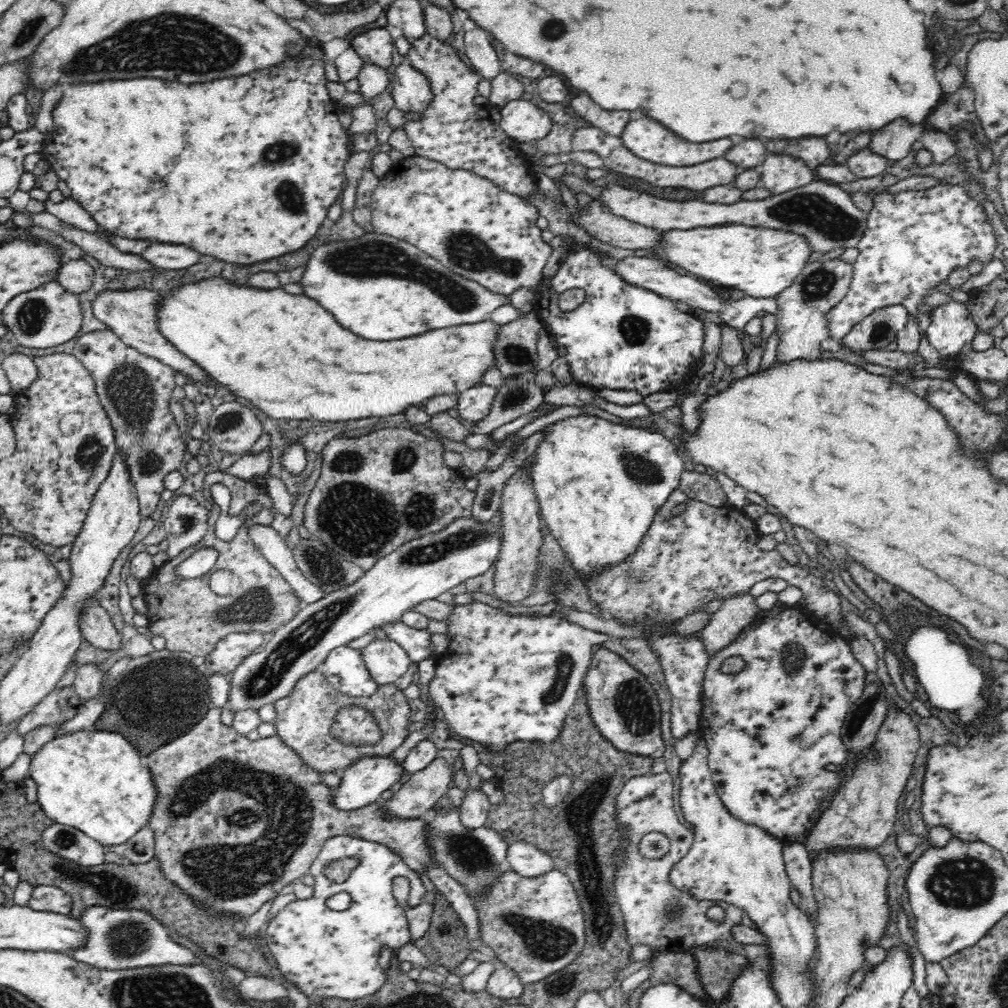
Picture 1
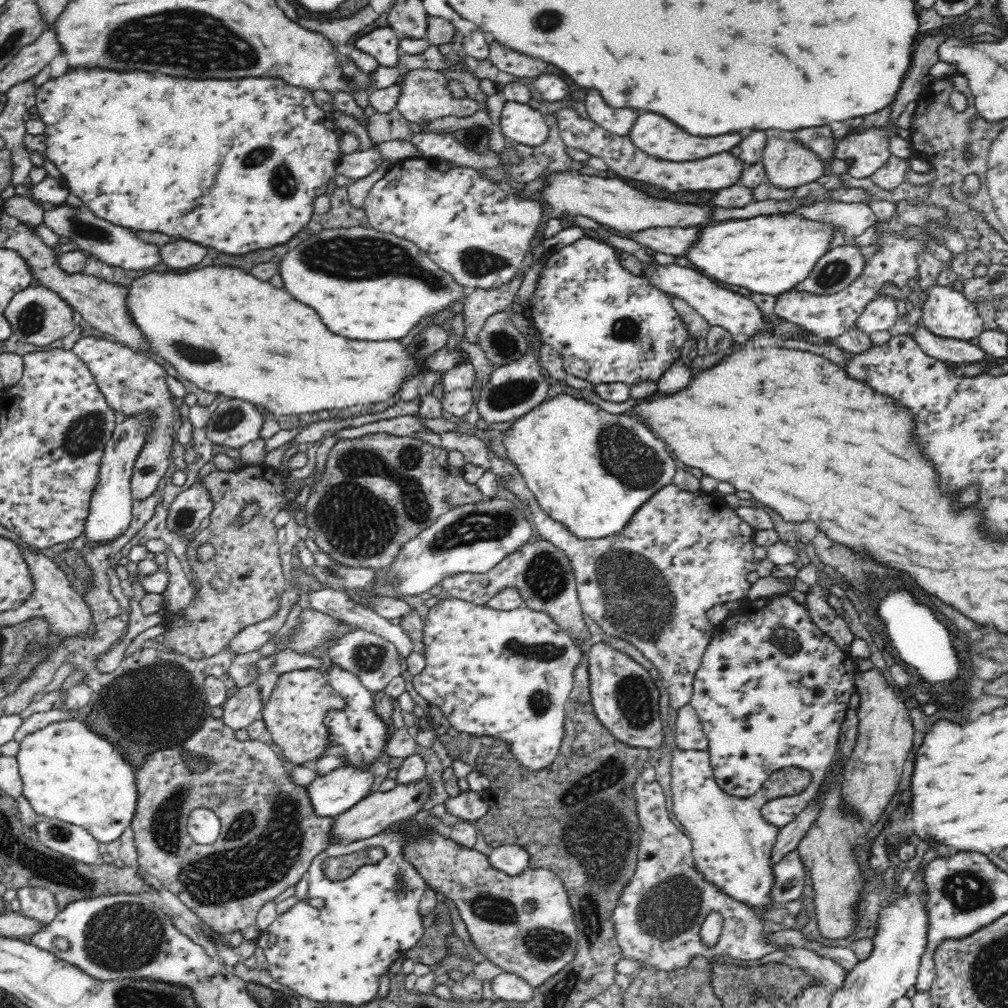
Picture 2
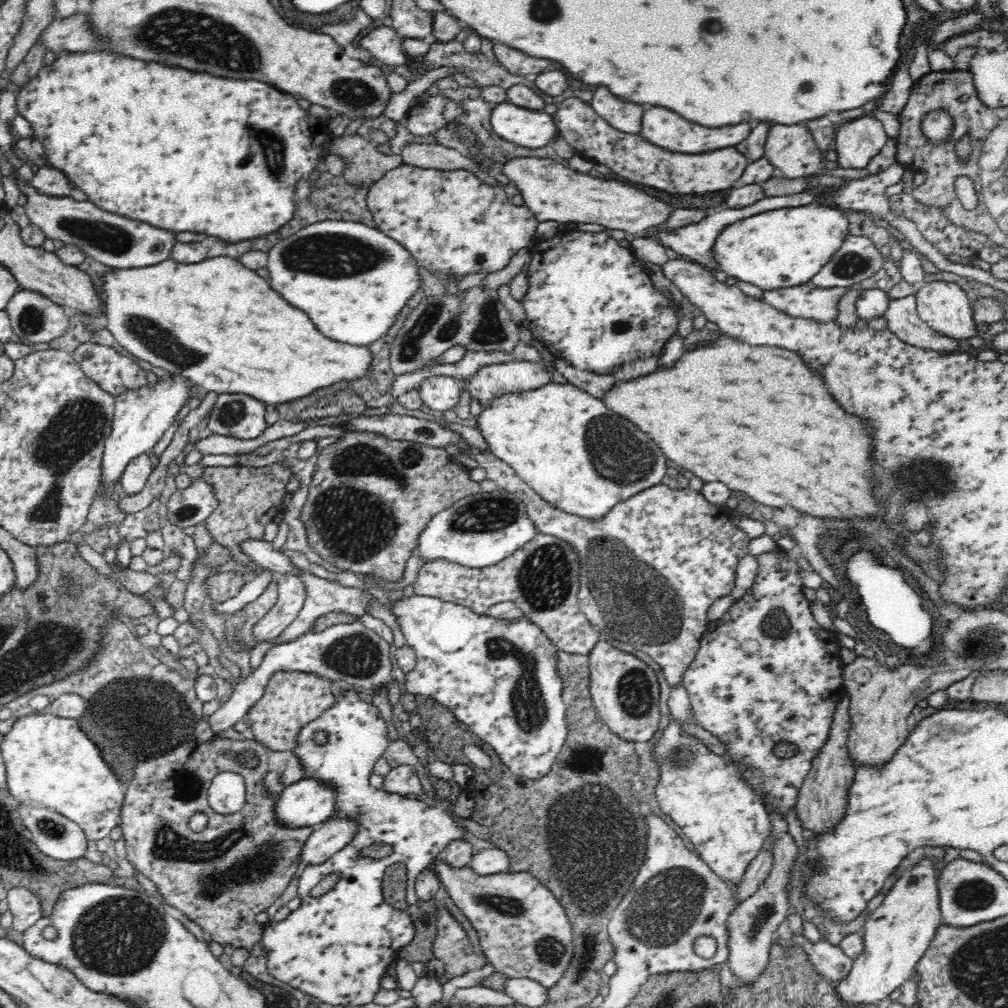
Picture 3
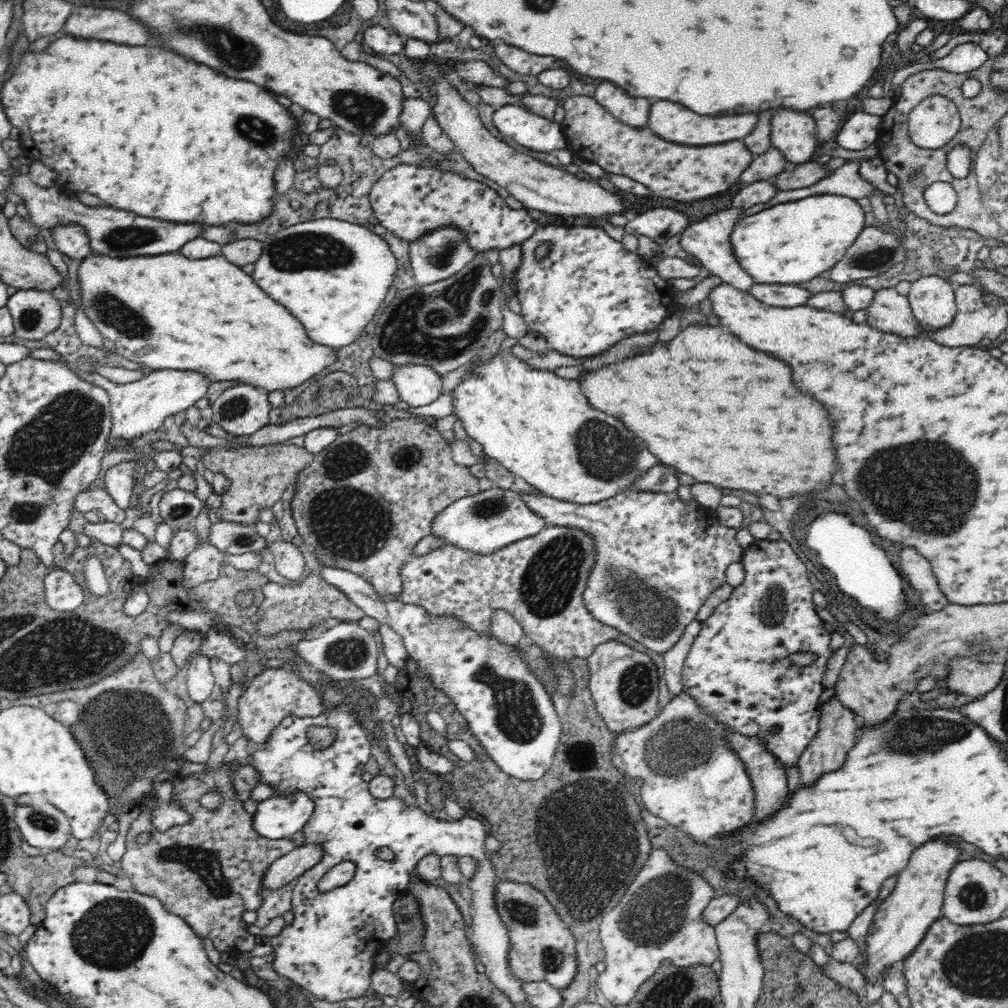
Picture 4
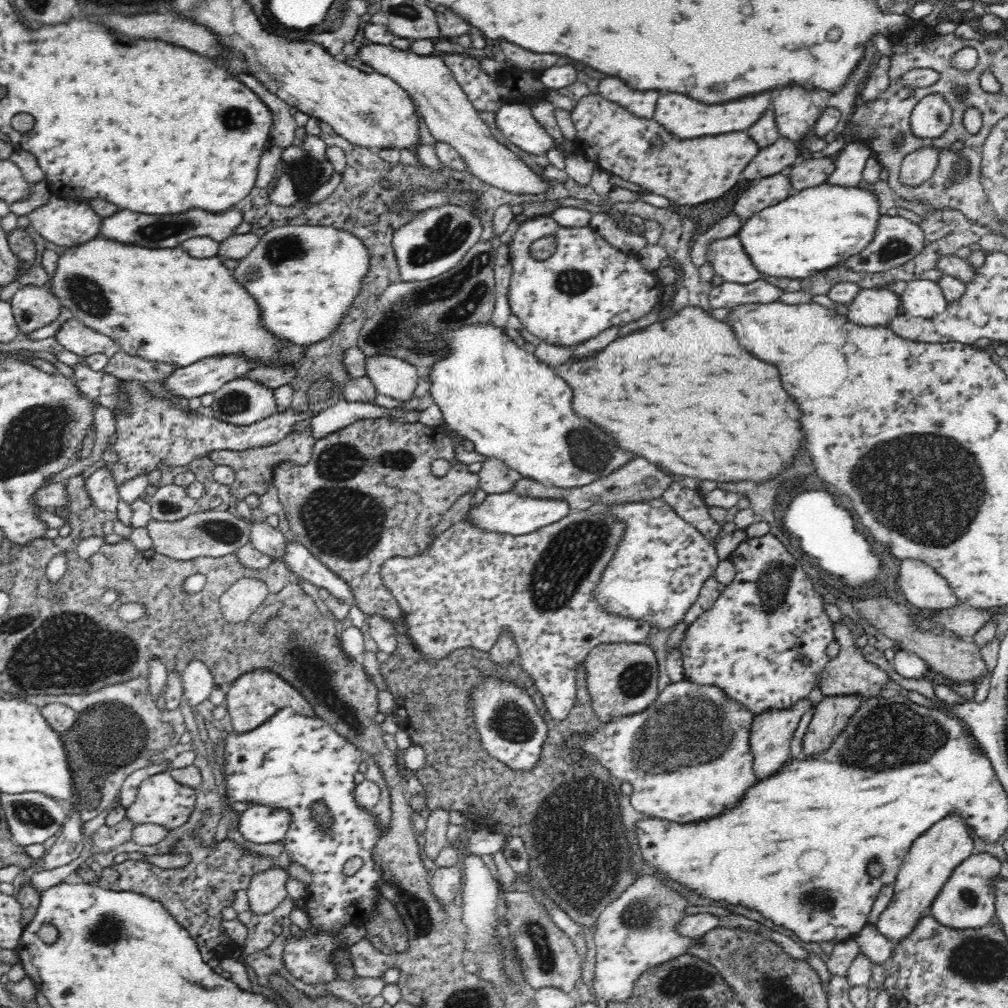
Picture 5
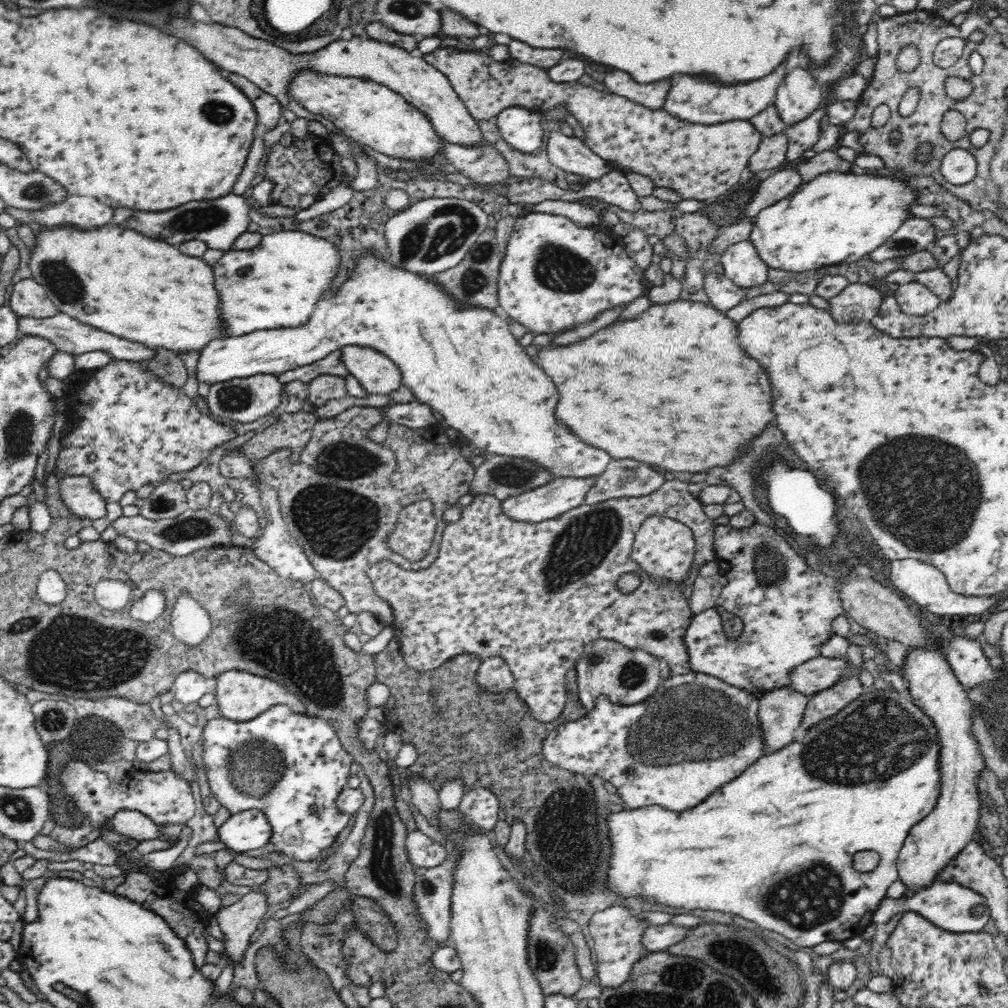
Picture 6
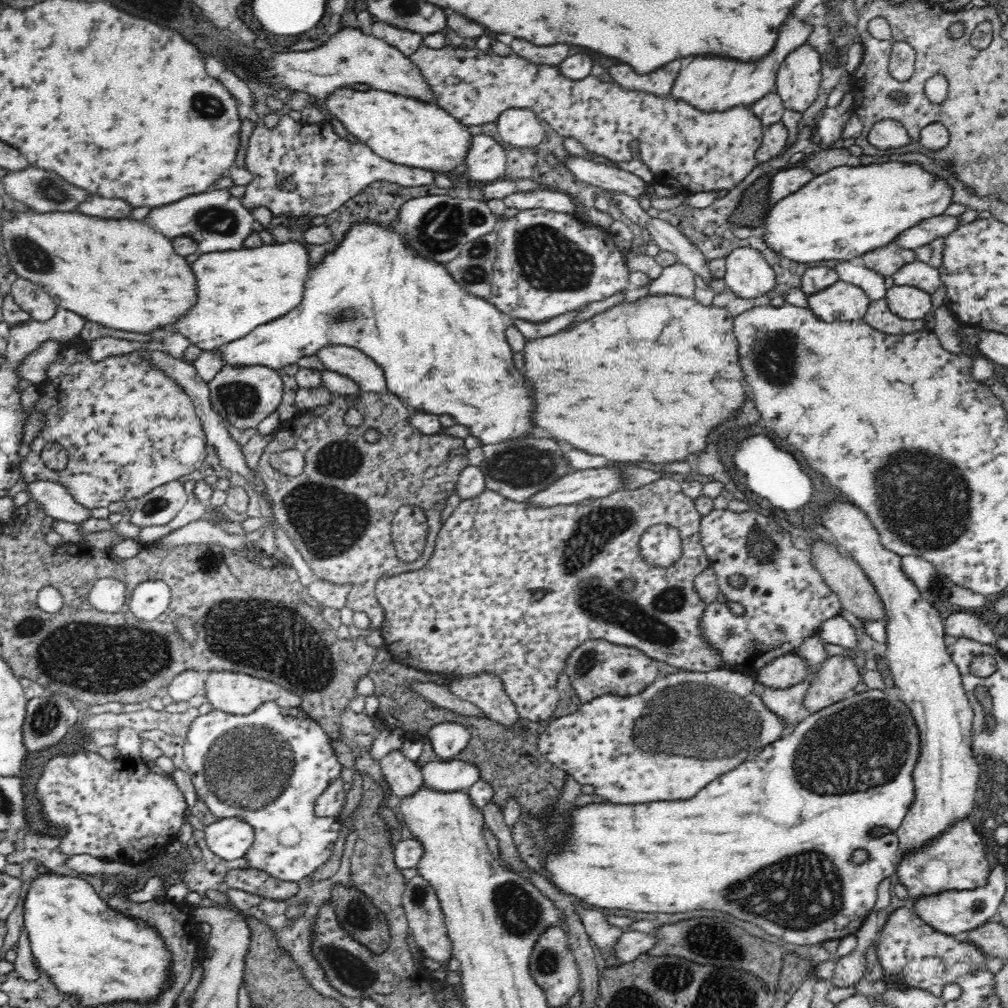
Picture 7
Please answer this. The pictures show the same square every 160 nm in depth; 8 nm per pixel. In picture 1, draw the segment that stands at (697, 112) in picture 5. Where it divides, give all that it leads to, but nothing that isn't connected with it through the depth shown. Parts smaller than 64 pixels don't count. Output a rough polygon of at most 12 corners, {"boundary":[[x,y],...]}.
{"boundary":[[650,118],[630,120],[624,146],[654,164],[694,166],[730,140],[690,144]]}

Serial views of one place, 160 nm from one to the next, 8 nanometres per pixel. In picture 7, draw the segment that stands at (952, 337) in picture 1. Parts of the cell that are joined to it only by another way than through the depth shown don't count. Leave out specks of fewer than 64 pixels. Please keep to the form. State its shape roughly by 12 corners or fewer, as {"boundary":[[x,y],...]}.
{"boundary":[[890,283],[885,296],[892,312],[922,319],[934,308],[931,294]]}

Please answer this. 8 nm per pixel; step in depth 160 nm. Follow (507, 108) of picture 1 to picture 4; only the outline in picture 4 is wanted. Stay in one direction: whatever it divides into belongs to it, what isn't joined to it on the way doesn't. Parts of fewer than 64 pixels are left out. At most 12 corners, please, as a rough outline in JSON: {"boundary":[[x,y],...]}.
{"boundary":[[507,104],[493,112],[506,137],[540,152],[564,149],[554,118]]}

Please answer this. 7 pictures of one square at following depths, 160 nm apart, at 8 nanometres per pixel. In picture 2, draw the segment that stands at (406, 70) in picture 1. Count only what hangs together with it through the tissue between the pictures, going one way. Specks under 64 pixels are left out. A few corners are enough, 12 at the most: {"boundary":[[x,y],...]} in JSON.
{"boundary":[[406,71],[395,108],[426,124],[445,116],[467,117],[476,100],[456,100],[443,71]]}

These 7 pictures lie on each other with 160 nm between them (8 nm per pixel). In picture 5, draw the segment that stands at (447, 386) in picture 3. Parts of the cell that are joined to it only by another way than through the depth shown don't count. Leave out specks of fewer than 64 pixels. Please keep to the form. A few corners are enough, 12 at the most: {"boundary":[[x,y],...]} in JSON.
{"boundary":[[390,356],[366,357],[378,393],[414,398],[419,367]]}

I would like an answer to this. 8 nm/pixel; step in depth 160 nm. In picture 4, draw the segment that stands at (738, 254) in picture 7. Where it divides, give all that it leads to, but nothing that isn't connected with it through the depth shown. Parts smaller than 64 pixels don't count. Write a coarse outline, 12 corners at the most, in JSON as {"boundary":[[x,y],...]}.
{"boundary":[[742,208],[710,214],[679,234],[684,252],[748,293],[755,284],[729,245]]}

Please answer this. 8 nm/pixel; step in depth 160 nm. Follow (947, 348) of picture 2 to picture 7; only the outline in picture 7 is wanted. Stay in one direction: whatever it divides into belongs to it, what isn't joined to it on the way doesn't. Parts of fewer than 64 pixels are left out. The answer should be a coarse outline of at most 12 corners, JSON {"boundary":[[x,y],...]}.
{"boundary":[[842,280],[808,295],[826,322],[862,319],[871,303],[864,289]]}

